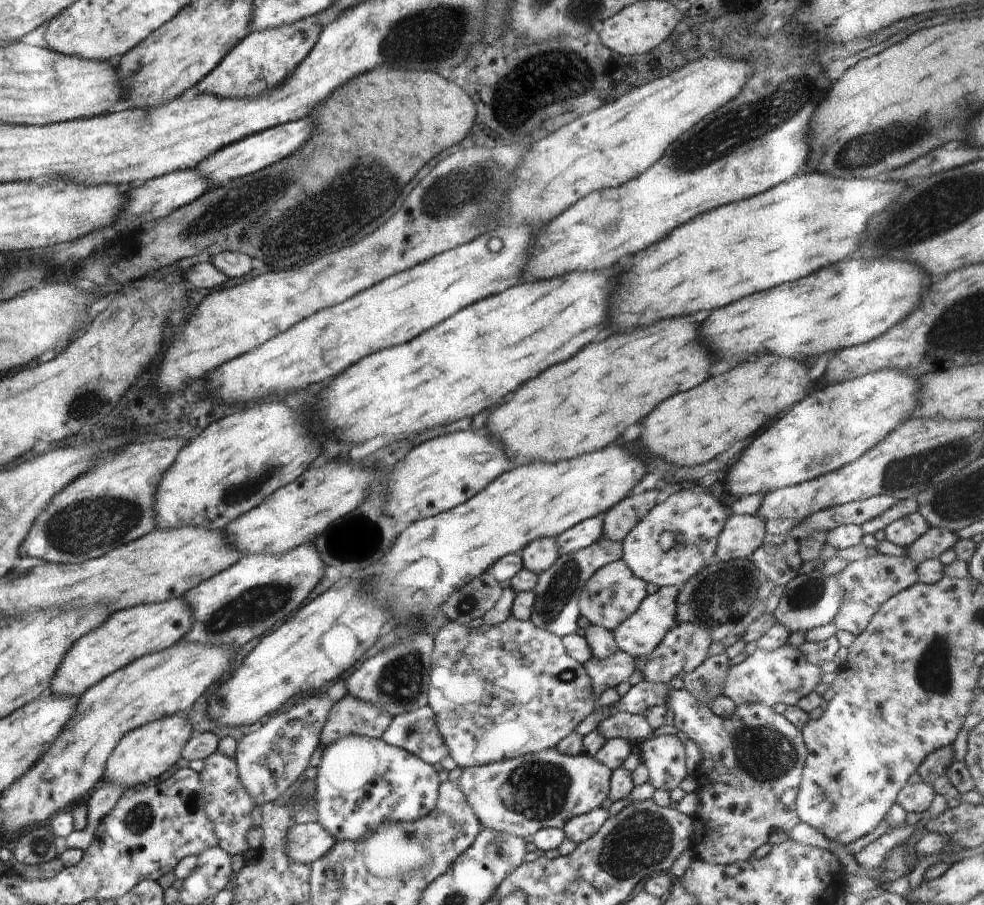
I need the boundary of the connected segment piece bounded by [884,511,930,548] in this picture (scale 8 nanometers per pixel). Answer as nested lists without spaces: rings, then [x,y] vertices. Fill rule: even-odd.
[[[917,511],[902,518],[894,520],[886,526],[886,540],[906,548],[910,543],[916,542],[928,529],[926,519]]]

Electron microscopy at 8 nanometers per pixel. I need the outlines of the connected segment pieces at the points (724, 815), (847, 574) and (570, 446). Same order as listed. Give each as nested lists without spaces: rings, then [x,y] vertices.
[[[686,689],[671,690],[666,706],[674,712],[673,725],[693,740],[702,754],[697,770],[704,774],[704,780],[696,780],[700,805],[691,836],[697,859],[716,865],[748,860],[756,848],[768,842],[771,833],[788,832],[800,822],[795,800],[808,756],[801,729],[772,707],[760,703],[738,705],[730,718],[722,718]]]
[[[882,553],[868,556],[848,562],[848,564],[836,574],[840,586],[844,589],[844,598],[838,614],[834,617],[833,623],[840,630],[848,630],[854,636],[862,634],[870,624],[871,618],[878,612],[880,605],[892,598],[895,594],[910,588],[914,583],[919,582],[917,565],[908,557],[897,557]]]
[[[674,318],[658,322],[646,330],[614,334],[602,342],[588,344],[570,360],[548,368],[534,380],[520,386],[512,400],[504,402],[490,414],[484,430],[501,441],[505,453],[511,459],[522,458],[522,465],[538,460],[560,462],[586,452],[602,450],[616,442],[628,426],[646,418],[662,400],[704,382],[712,360],[706,346],[698,340],[704,342],[703,337],[698,336],[698,326],[694,322],[686,318]]]

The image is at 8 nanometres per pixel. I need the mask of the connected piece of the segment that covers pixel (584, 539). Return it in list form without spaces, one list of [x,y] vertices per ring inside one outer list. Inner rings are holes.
[[[602,514],[596,515],[559,534],[555,538],[559,553],[565,555],[578,552],[600,540],[604,530],[603,518]]]

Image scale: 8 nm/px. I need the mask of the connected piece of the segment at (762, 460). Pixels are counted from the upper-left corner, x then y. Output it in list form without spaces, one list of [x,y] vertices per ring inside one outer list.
[[[882,369],[872,371],[861,377],[849,381],[826,386],[824,390],[816,390],[798,404],[794,404],[786,416],[778,418],[770,428],[754,438],[754,442],[744,450],[740,460],[730,468],[726,484],[730,494],[750,496],[766,493],[803,483],[823,474],[841,469],[866,451],[877,445],[887,434],[890,434],[904,420],[911,416],[913,408],[917,405],[919,383],[916,377],[896,369]]]

